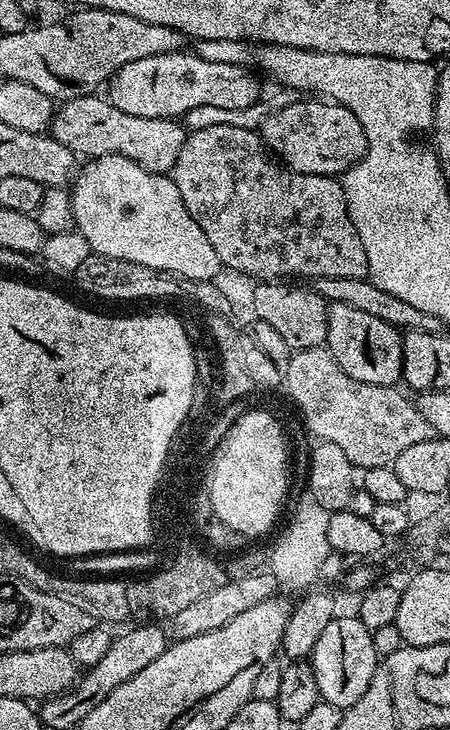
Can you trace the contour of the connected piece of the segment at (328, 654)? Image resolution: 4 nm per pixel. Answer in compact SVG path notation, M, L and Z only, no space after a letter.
M355 614L337 615L330 626L322 630L322 638L318 638L318 646L314 646L310 663L318 682L320 698L347 710L354 706L354 702L358 702L358 698L362 698L362 694L366 694L376 673L378 657L374 650L372 633L366 626L362 626Z

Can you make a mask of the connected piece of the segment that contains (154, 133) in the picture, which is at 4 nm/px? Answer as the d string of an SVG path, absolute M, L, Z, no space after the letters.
M93 94L63 101L53 111L50 134L81 157L125 156L146 170L168 174L184 145L186 128L180 124L179 119L166 116L138 118L138 114L126 114L103 95Z

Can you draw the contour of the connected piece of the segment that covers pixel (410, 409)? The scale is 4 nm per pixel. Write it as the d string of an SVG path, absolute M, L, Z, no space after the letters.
M324 346L293 351L282 388L288 391L297 410L304 415L304 424L316 435L315 439L334 442L334 446L342 449L346 458L350 458L352 465L360 470L391 464L398 458L398 454L402 454L402 450L418 442L431 440L434 435L430 422L422 418L415 399L407 400L396 386L374 386L370 382L358 382L350 378L350 374L340 369L338 362Z

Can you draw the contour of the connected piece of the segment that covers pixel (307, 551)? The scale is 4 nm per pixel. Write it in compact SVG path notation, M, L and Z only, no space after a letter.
M304 490L301 491L292 514L270 552L268 571L277 581L288 582L290 589L302 592L313 587L316 580L319 581L322 564L332 554L329 539L326 538L331 513Z

